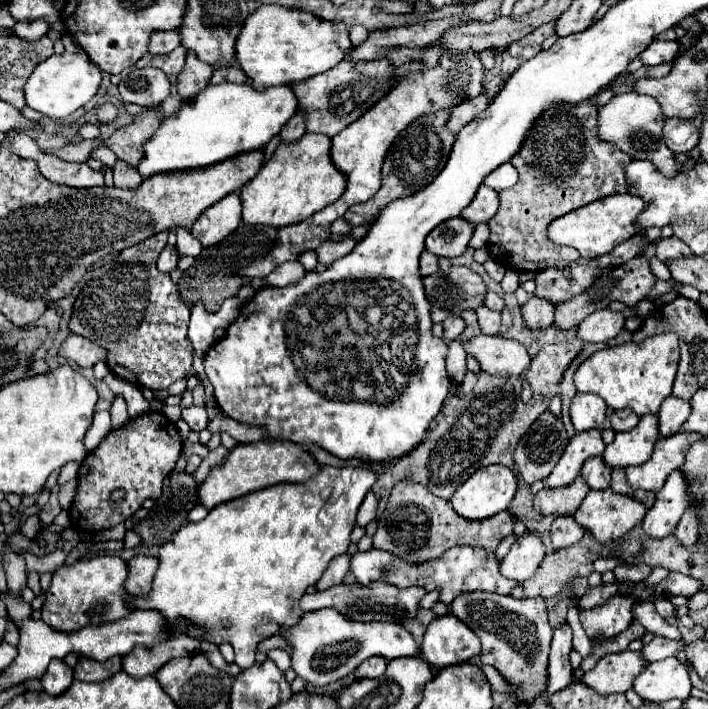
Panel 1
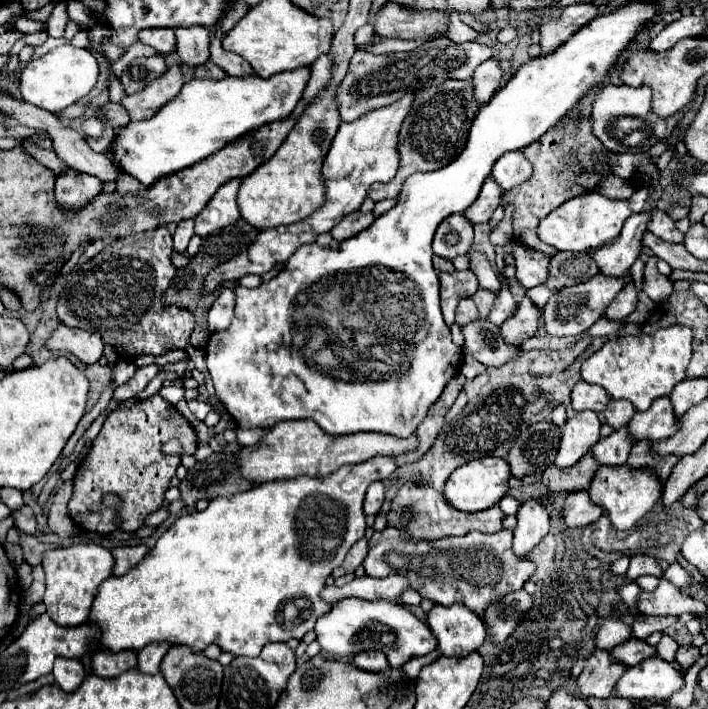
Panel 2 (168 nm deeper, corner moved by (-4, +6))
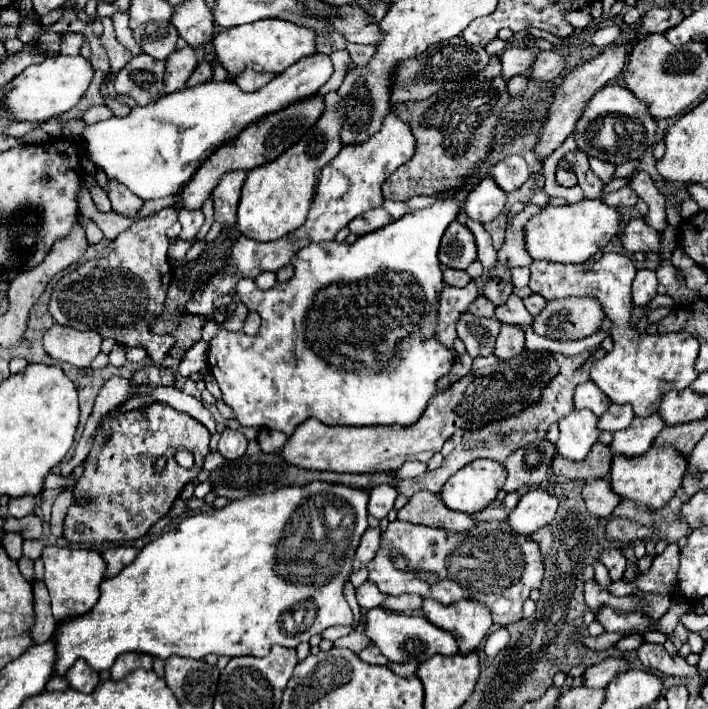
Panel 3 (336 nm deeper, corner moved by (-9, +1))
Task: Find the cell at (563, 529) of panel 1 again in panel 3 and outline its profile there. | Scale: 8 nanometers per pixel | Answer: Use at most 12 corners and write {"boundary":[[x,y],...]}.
{"boundary":[[592,479],[582,489],[586,509],[608,517],[620,503],[608,479]]}

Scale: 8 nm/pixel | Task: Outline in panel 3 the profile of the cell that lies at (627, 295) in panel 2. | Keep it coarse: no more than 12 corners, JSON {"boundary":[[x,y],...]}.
{"boundary":[[638,271],[632,283],[632,303],[648,305],[656,295],[654,271]]}

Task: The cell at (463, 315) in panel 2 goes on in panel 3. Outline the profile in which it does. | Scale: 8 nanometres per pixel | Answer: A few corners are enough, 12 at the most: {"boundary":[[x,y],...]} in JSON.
{"boundary":[[482,295],[470,303],[468,311],[478,317],[494,317],[494,307]]}

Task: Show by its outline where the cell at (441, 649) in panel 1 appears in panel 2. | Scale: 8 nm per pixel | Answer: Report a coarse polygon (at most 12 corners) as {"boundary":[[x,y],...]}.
{"boundary":[[435,604],[427,624],[445,656],[467,656],[487,636],[463,604]]}

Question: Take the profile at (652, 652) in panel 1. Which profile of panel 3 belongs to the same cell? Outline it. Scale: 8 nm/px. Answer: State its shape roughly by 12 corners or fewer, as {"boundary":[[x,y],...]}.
{"boundary":[[608,657],[584,671],[584,685],[606,687],[632,667],[628,659]]}

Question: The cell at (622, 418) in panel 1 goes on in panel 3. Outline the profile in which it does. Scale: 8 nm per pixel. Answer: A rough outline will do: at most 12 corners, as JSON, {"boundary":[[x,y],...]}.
{"boundary":[[612,403],[600,415],[602,431],[626,429],[634,419],[630,405]]}

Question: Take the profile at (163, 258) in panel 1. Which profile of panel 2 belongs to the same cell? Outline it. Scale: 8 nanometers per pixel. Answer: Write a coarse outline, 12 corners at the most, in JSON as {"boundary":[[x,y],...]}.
{"boundary":[[193,220],[177,224],[173,234],[175,252],[185,252],[193,236]]}

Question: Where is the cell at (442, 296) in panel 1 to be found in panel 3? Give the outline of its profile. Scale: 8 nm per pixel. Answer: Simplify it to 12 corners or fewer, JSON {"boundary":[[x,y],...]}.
{"boundary":[[476,281],[444,285],[440,293],[438,335],[454,345],[456,323],[480,295]]}

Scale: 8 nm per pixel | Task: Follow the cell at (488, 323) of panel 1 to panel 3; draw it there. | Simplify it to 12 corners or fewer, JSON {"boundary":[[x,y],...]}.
{"boundary":[[512,293],[496,307],[496,319],[510,325],[530,325],[534,317]]}

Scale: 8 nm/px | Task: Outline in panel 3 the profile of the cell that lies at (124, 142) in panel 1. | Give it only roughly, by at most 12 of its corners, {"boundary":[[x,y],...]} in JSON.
{"boundary":[[190,47],[166,59],[160,97],[184,89],[196,55]]}

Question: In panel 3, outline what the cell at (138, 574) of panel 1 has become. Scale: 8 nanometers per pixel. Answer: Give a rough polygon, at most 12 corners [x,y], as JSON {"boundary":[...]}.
{"boundary":[[110,547],[102,553],[108,563],[106,577],[128,567],[140,549]]}

